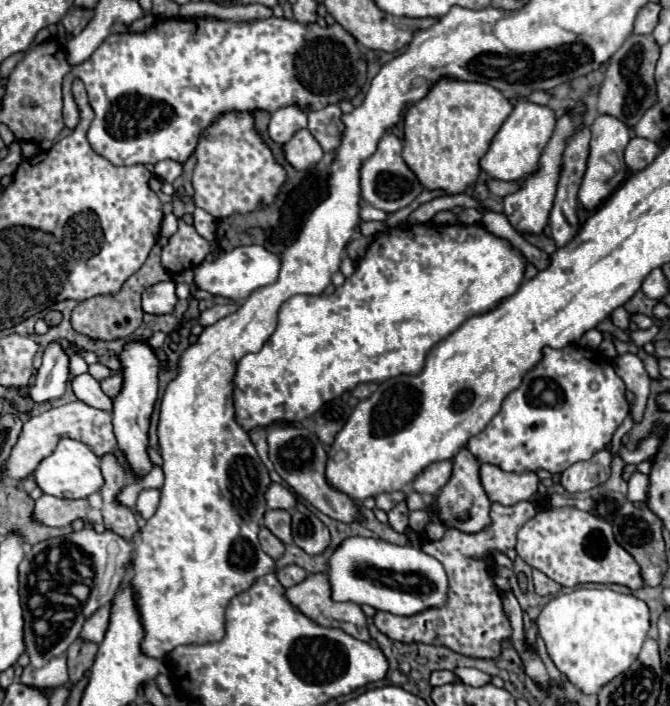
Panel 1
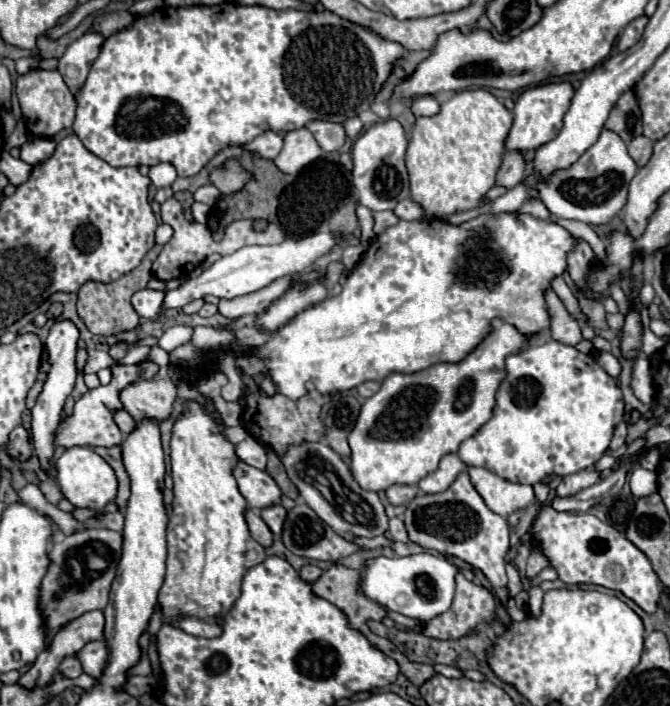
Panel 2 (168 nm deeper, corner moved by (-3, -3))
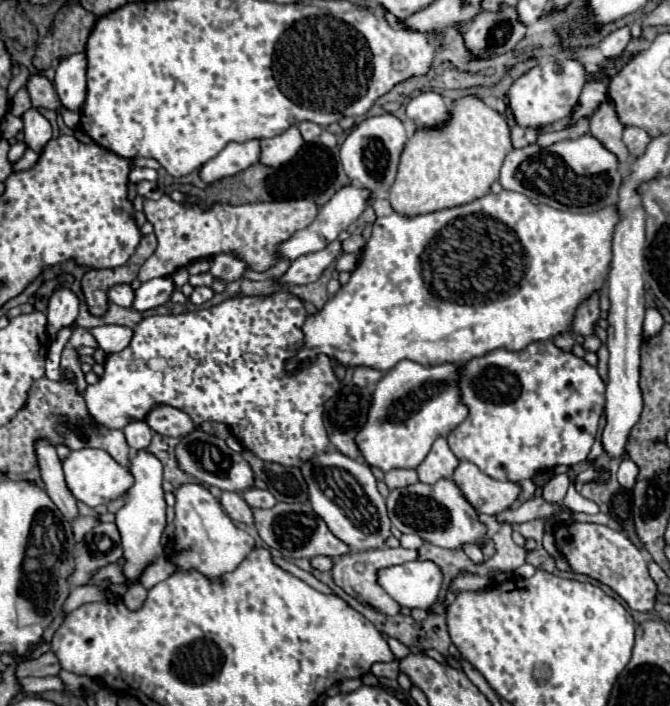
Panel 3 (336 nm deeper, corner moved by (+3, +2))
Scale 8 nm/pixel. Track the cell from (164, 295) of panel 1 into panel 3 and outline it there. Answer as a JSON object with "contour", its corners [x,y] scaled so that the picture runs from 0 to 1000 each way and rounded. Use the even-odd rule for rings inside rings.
{"contour":[[[176,402],[161,411],[161,422],[176,433],[191,436],[200,428],[200,411],[194,408],[194,402]]]}

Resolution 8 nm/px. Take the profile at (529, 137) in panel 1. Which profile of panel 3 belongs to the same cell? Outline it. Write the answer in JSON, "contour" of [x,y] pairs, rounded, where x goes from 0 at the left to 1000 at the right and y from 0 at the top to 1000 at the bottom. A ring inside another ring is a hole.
{"contour":[[[854,82],[815,85],[797,93],[788,105],[776,108],[764,119],[758,130],[758,144],[776,178],[815,178],[851,161],[851,156],[857,153],[857,144],[863,144],[863,133],[869,133],[872,119],[875,119],[875,99],[869,88]]]}

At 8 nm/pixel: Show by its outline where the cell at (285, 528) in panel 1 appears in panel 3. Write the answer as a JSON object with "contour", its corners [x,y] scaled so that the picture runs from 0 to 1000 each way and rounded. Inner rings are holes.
{"contour":[[[373,691],[361,697],[361,705],[367,708],[367,714],[373,720],[406,720],[412,714],[409,703],[400,694],[388,694],[388,691]]]}

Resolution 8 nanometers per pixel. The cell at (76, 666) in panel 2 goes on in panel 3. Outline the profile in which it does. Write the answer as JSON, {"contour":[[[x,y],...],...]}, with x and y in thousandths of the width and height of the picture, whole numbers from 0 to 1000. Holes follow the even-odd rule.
{"contour":[[[66,924],[57,932],[33,935],[21,946],[21,955],[27,960],[36,960],[36,958],[87,958],[87,952],[90,952],[90,938],[87,938],[81,924]]]}

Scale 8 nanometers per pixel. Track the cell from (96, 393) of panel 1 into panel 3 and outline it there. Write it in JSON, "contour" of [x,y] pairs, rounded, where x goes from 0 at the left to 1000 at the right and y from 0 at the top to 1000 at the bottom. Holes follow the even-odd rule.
{"contour":[[[194,598],[194,601],[185,606],[185,615],[188,615],[191,632],[194,632],[197,637],[218,637],[218,635],[224,632],[227,609],[218,603],[218,598]]]}

